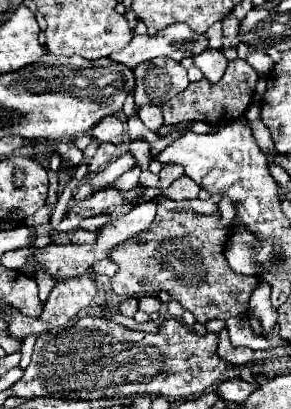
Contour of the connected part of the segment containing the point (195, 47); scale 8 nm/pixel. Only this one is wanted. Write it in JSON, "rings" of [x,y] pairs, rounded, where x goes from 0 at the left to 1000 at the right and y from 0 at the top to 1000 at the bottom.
{"rings":[[[605,56],[577,61],[536,86],[467,86],[447,110],[405,130],[385,130],[378,144],[460,169],[488,149],[515,149],[529,139],[591,139],[619,149],[632,139],[667,139],[715,120],[715,86],[653,76],[646,61]]]}

